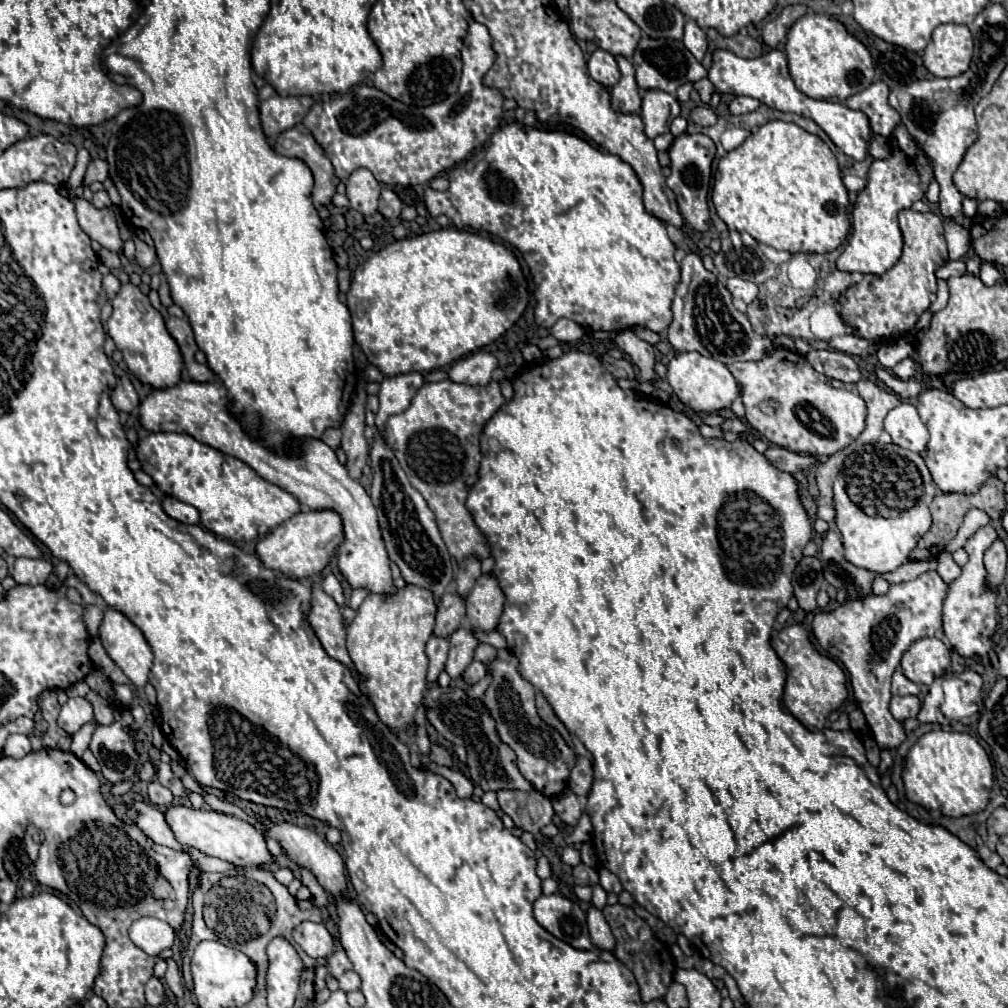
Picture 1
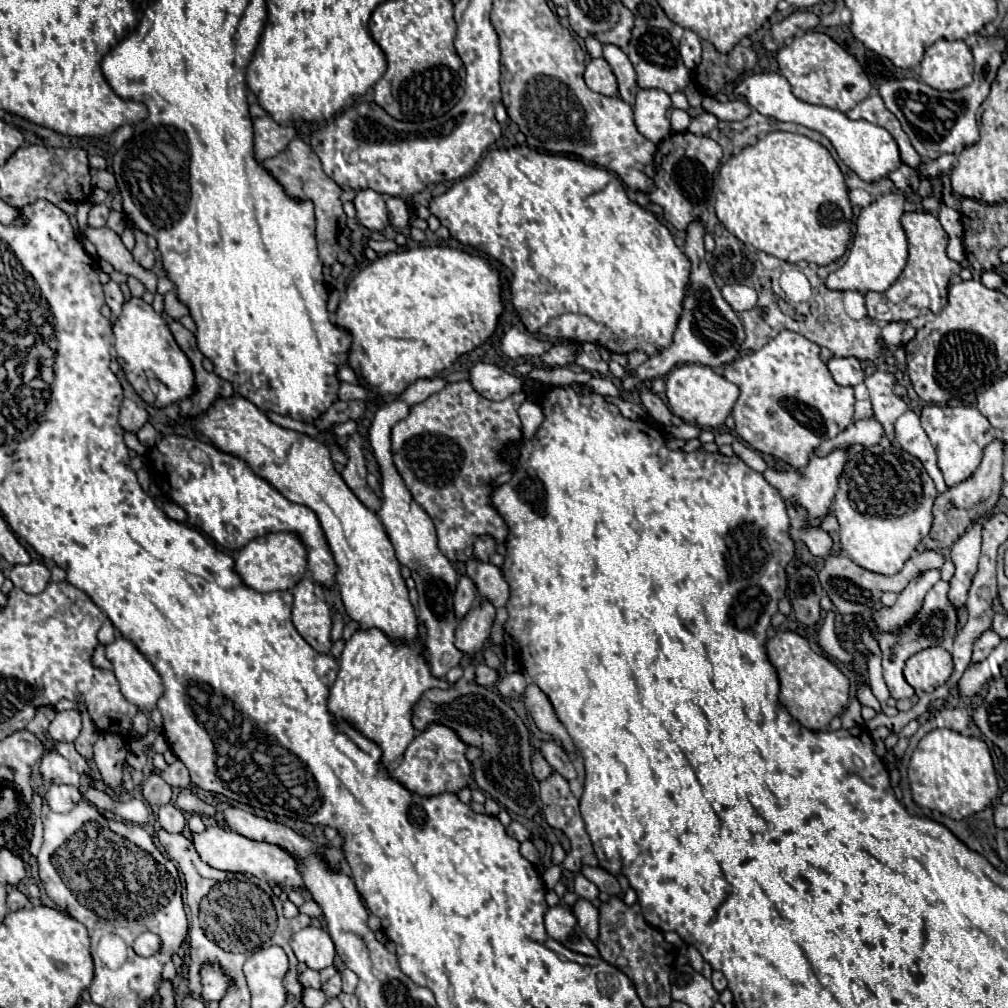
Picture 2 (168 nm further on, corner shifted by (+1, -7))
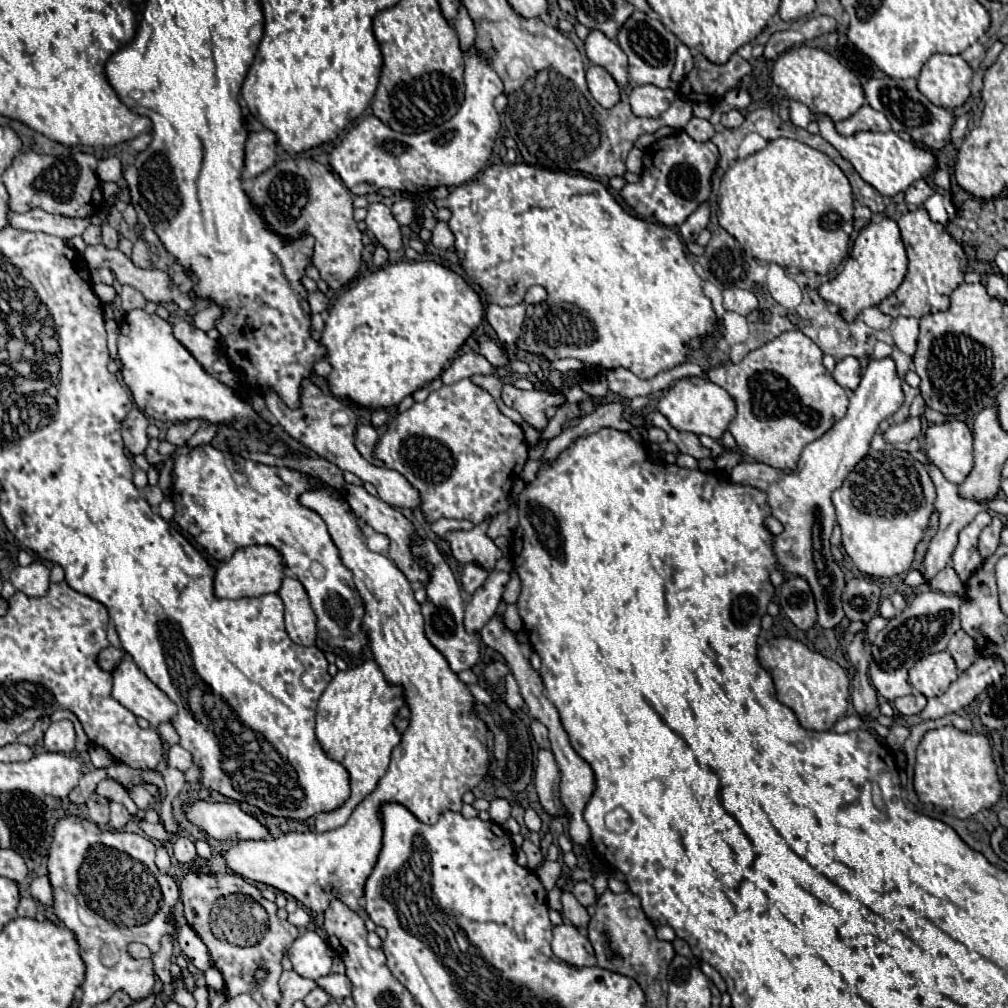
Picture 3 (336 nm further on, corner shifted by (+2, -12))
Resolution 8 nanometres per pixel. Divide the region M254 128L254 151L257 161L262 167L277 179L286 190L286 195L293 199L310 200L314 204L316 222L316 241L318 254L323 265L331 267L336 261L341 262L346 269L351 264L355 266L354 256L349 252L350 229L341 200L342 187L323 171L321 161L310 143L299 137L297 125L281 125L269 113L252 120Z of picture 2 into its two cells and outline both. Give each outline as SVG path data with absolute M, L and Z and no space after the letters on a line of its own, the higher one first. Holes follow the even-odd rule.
M269 113L252 120L254 128L254 151L257 161L262 163L289 145L299 137L297 125L281 125Z
M301 137L294 138L289 145L277 156L269 158L262 162L262 167L277 179L278 183L286 190L286 195L293 199L310 200L314 204L314 215L316 222L316 241L318 245L318 254L323 265L331 267L336 261L341 262L346 269L351 264L355 266L354 256L349 252L350 229L347 225L347 219L341 200L342 187L340 187L332 178L329 178L323 171L321 161L310 143L304 142Z

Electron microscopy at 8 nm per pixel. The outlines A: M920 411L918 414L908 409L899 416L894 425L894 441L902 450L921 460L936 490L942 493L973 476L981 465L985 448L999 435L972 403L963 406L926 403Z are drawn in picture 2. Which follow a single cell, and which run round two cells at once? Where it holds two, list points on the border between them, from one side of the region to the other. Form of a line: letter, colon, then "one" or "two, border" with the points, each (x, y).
A: two, border (919, 414), (920, 425), (931, 443), (936, 456), (936, 465), (944, 483), (948, 487)

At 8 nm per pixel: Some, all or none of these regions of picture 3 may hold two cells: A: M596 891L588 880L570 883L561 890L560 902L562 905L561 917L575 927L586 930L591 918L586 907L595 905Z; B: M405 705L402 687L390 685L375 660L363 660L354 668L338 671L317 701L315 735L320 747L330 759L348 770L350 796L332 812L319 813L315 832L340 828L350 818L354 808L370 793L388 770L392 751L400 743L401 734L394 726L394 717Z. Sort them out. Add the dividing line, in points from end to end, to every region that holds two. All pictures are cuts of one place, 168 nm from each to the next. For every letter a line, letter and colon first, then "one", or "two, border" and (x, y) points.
A: two, border (569, 886), (573, 896), (585, 908)
B: one

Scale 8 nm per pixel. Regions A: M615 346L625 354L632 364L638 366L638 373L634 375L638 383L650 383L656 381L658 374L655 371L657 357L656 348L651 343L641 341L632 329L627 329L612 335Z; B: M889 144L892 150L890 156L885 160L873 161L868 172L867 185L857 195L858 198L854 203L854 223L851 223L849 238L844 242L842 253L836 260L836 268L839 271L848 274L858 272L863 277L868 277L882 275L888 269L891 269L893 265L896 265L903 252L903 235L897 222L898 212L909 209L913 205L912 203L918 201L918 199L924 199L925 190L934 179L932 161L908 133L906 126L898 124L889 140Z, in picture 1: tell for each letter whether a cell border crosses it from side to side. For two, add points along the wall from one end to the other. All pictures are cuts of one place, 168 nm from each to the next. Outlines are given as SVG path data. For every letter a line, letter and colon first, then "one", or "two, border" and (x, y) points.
A: one
B: one

